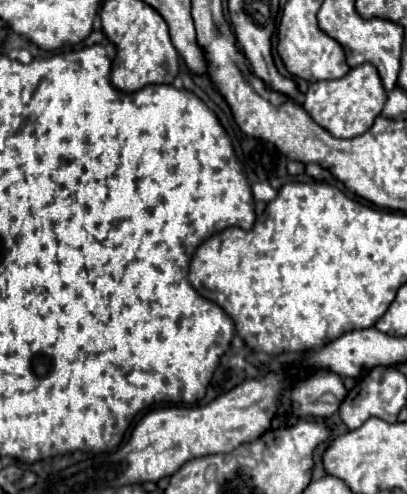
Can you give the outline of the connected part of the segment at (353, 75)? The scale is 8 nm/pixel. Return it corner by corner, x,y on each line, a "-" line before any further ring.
362,64
352,68
344,78
312,82
304,96
302,106
312,116
312,120
318,122
322,128
326,128
330,134
338,138
354,138
364,134
374,124
384,104
386,104
386,90
382,86
378,70
372,64

